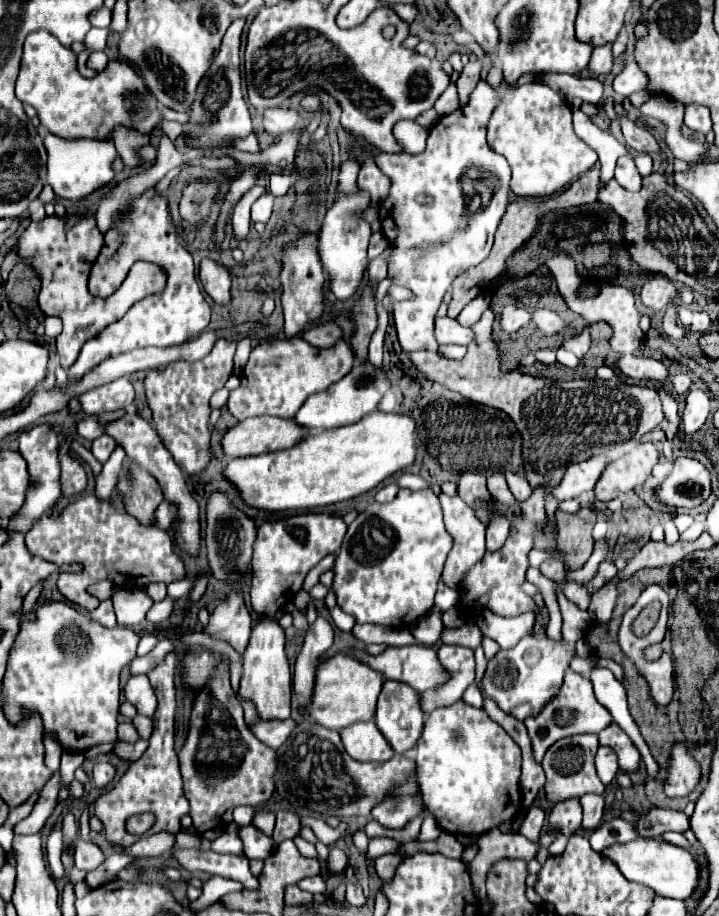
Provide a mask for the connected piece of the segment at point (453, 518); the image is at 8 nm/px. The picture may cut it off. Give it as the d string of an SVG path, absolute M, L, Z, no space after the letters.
M439 495L439 501L441 501L441 507L443 507L443 515L445 515L445 527L449 529L449 533L455 539L453 549L451 549L447 561L445 561L441 581L451 589L459 589L461 587L461 577L465 577L465 573L469 573L469 569L473 569L473 565L477 561L481 561L481 557L485 555L485 525L481 521L477 521L473 509L467 507L459 497Z

